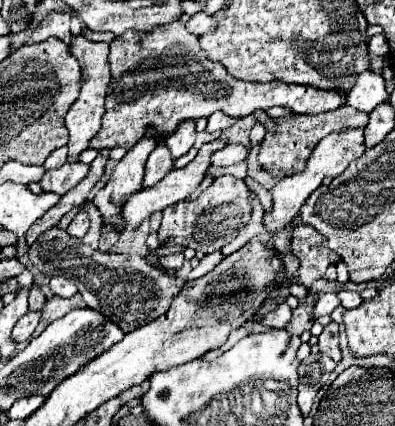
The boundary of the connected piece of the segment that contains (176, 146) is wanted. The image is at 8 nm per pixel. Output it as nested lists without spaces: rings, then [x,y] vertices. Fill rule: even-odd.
[[[184,122],[184,124],[178,126],[178,130],[172,136],[168,136],[168,140],[164,140],[164,144],[168,146],[172,158],[180,158],[192,148],[194,138],[196,138],[194,126],[196,126],[194,122]]]

